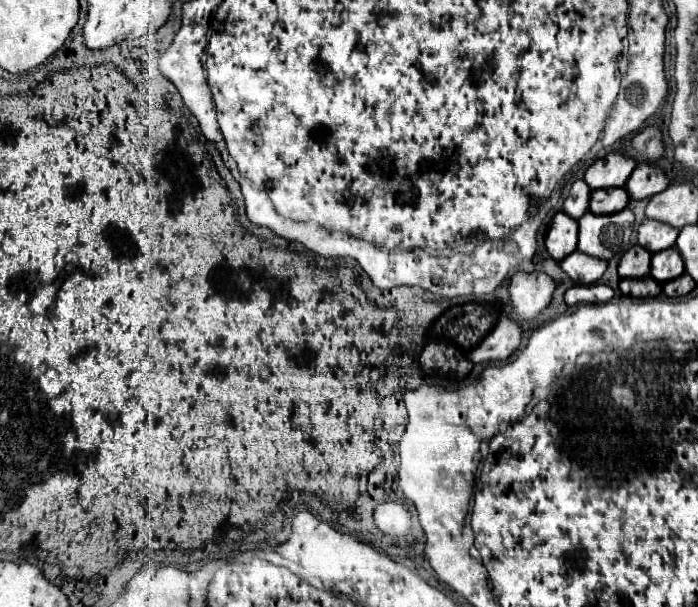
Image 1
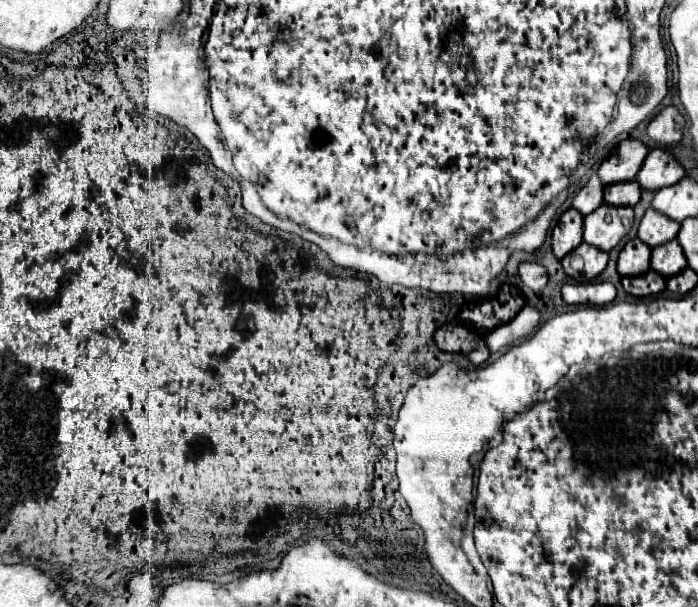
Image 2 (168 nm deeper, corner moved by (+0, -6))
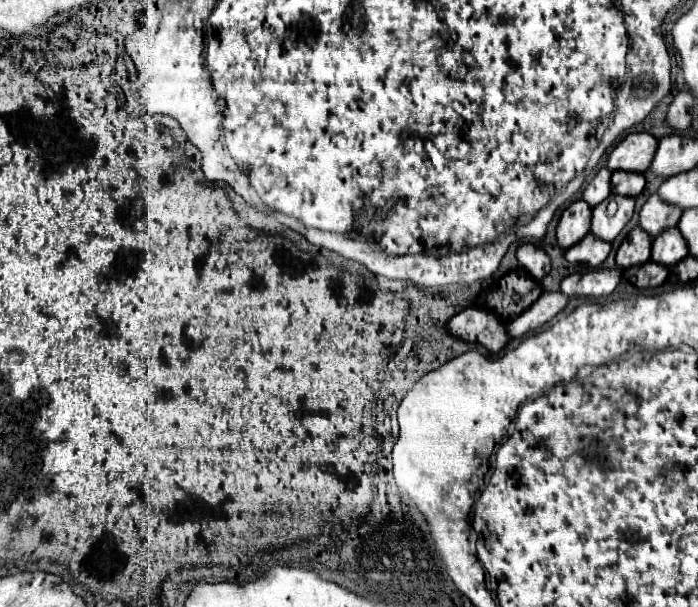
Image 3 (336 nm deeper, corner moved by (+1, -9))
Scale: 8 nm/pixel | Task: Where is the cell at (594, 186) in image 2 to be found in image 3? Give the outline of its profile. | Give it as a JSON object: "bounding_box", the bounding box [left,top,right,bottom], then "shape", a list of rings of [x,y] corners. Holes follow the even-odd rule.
{"bounding_box":[582,167,612,207],"shape":[[[602,167],[596,177],[590,181],[590,185],[584,189],[582,193],[582,199],[590,205],[590,207],[596,207],[598,203],[602,203],[612,191],[610,191],[610,171],[606,167]]]}

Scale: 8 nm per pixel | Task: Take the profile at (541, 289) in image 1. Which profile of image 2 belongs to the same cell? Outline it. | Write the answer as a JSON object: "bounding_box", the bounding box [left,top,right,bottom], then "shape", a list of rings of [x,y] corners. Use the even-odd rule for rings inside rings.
{"bounding_box":[519,262,547,292],"shape":[[[521,262],[519,264],[519,276],[525,286],[529,286],[533,292],[541,292],[547,284],[547,270],[545,266],[537,262]]]}

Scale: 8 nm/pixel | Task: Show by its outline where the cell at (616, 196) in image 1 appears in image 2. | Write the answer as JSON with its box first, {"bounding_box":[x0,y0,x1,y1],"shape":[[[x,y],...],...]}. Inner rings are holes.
{"bounding_box":[605,180,641,206],"shape":[[[637,180],[619,182],[619,184],[607,184],[605,186],[605,204],[615,206],[635,206],[641,198],[641,186]]]}

